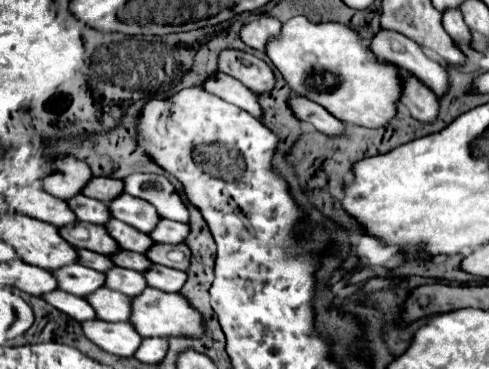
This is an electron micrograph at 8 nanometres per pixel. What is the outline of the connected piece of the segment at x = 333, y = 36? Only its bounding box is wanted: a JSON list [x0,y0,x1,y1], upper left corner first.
[266,16,400,128]

